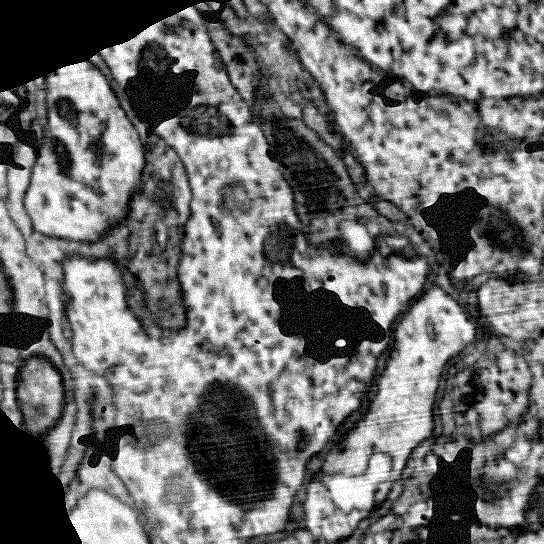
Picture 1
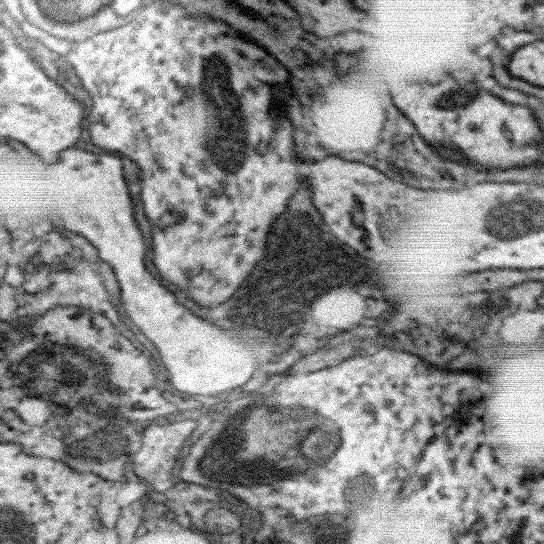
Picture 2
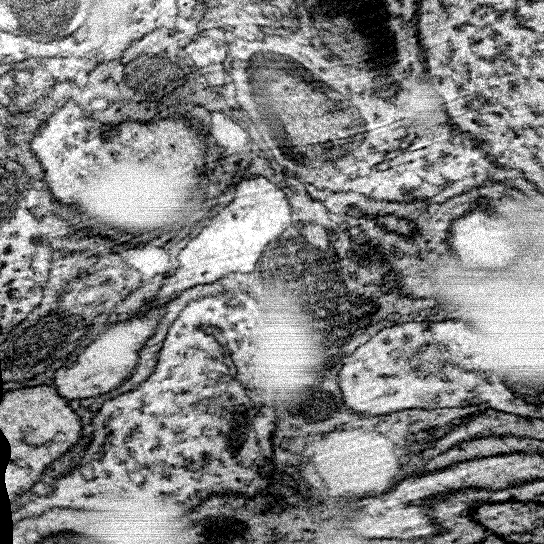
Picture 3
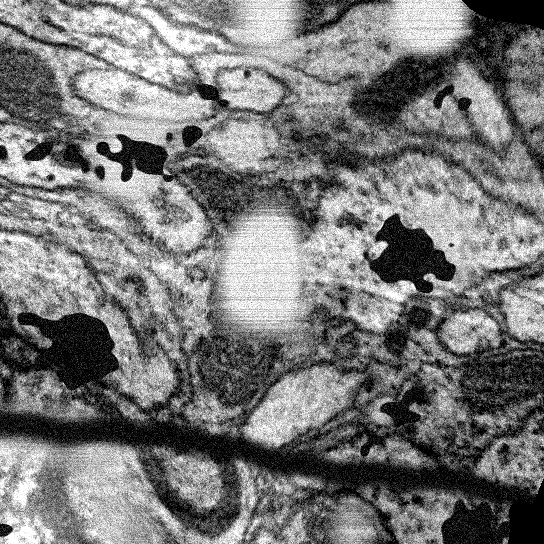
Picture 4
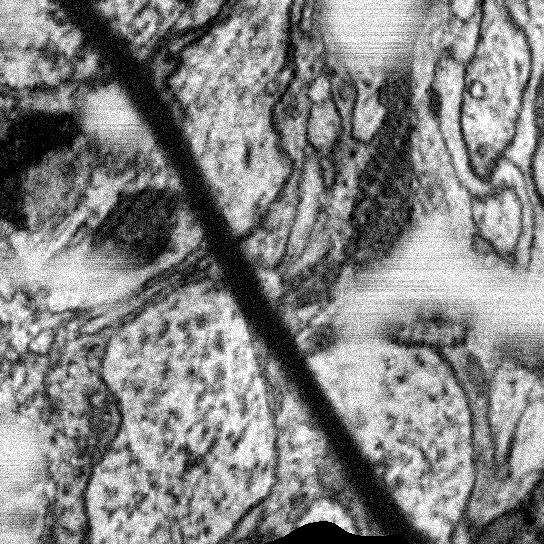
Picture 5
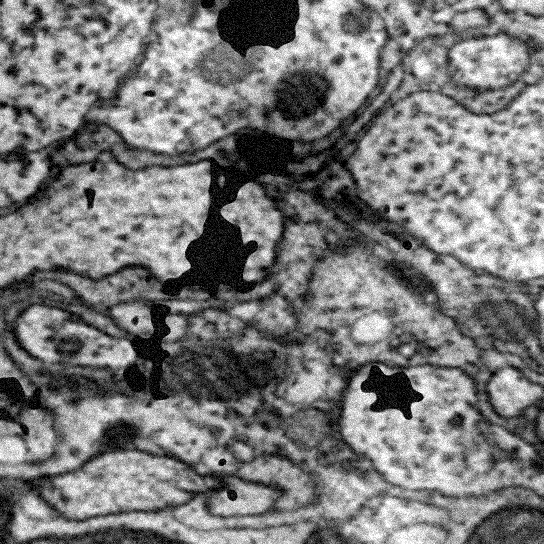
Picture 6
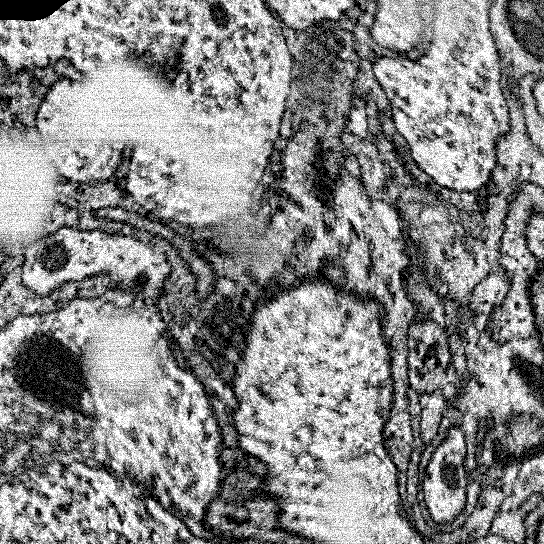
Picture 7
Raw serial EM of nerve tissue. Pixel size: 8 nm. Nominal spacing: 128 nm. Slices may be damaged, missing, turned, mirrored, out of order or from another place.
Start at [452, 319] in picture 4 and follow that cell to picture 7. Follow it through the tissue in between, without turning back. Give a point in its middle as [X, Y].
[399, 21]

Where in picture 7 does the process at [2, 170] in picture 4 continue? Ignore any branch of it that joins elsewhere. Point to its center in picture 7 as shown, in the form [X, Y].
[444, 500]

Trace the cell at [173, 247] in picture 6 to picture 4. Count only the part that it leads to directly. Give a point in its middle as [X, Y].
[53, 295]

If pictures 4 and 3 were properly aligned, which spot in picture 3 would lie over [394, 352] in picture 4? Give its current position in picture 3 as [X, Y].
[160, 312]

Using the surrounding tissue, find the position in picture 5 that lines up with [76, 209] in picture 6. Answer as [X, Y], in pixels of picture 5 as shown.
[235, 53]

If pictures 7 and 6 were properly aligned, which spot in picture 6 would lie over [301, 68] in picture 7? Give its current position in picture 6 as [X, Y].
[486, 295]

